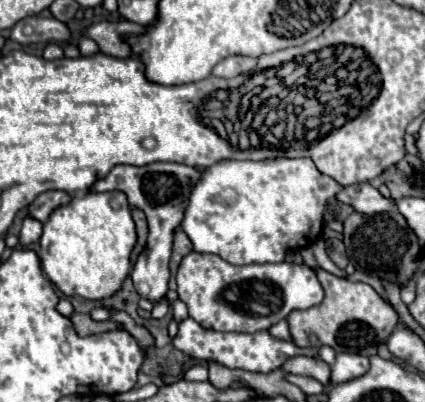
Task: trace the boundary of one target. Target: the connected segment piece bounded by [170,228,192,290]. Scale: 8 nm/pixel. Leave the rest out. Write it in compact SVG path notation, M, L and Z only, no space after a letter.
M178 228L176 234L174 234L174 248L172 248L172 258L170 258L170 290L176 290L176 284L174 284L174 278L176 278L176 270L178 270L178 264L182 262L182 258L186 254L192 252L192 242L190 238Z

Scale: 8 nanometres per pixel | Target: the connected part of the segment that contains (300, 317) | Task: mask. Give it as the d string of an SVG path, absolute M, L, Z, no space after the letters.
M318 268L318 280L326 292L324 300L318 306L308 310L294 310L288 316L288 326L292 334L292 342L298 348L316 348L316 346L332 346L336 352L354 352L362 356L374 356L378 344L386 342L392 330L398 324L396 310L384 302L372 286L364 282L340 280L338 276Z

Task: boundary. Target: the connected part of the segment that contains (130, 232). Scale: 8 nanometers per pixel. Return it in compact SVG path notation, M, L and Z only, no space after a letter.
M88 192L86 196L72 196L68 204L58 206L40 236L40 264L50 282L66 296L80 296L86 300L102 300L120 290L130 274L130 252L136 244L136 228L124 192Z

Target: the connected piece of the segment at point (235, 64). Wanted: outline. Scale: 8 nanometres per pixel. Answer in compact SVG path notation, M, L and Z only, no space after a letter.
M228 56L222 62L216 64L216 68L212 70L214 76L218 78L234 78L238 74L250 72L256 66L256 58L250 56Z

